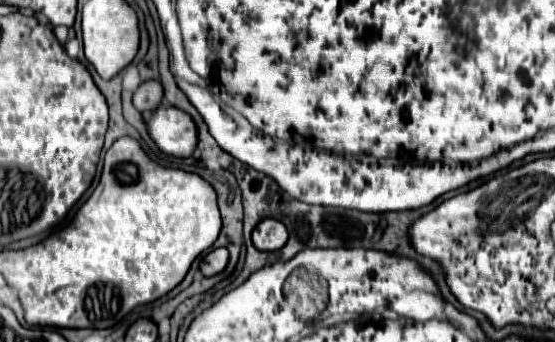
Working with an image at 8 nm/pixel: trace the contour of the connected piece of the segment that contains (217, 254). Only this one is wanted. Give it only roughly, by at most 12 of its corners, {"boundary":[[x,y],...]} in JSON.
{"boundary":[[217,248],[201,262],[205,276],[215,276],[229,262],[227,248]]}

